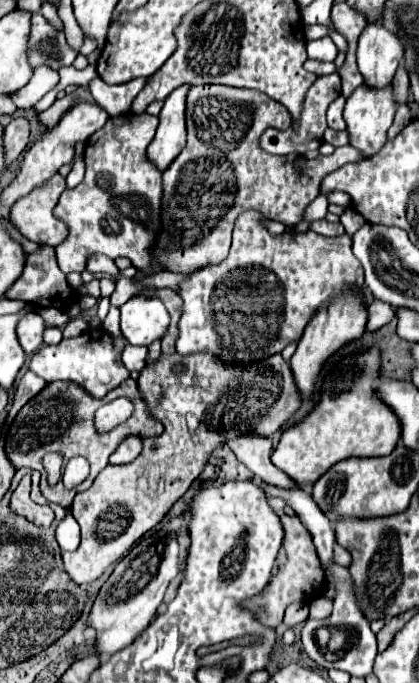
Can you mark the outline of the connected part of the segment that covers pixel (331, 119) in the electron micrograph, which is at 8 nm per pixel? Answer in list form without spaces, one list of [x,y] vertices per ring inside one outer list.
[[[338,97],[338,99],[330,105],[330,109],[328,109],[328,127],[330,127],[330,129],[336,129],[336,131],[346,129],[346,123],[344,123],[344,117],[342,117],[344,103],[346,103],[346,99],[344,99],[344,97]]]

